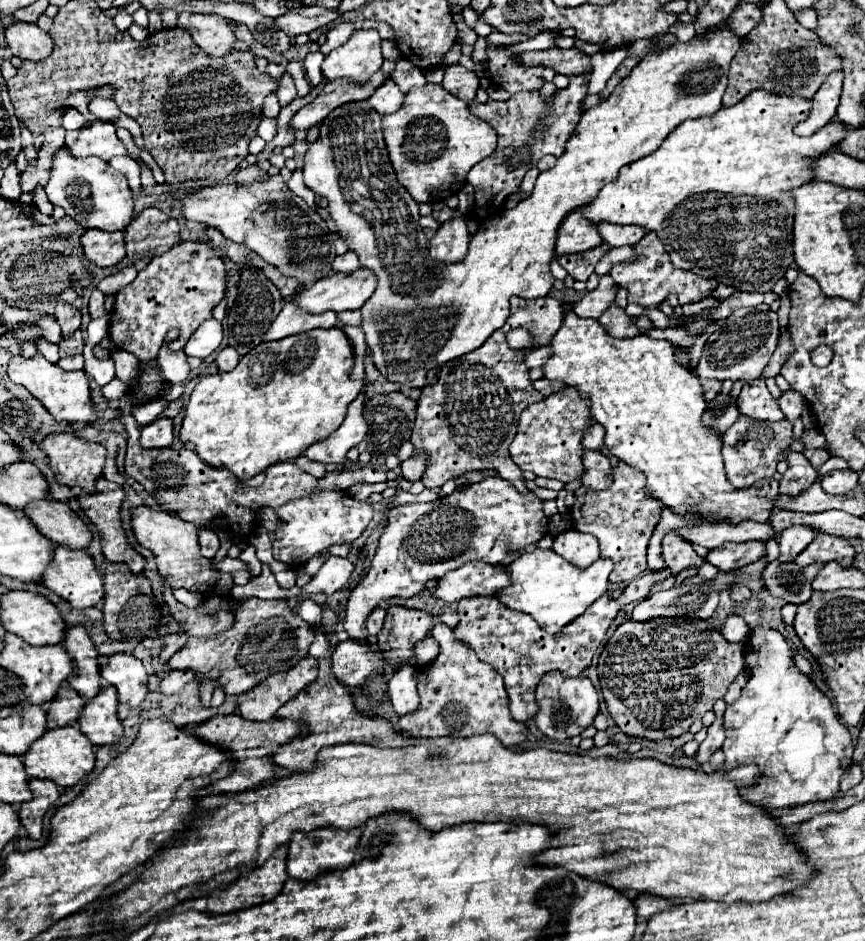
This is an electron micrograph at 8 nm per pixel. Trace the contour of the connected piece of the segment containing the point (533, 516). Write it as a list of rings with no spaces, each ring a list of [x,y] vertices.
[[[499,476],[485,478],[477,484],[459,486],[459,488],[455,488],[453,494],[443,496],[435,502],[395,506],[389,512],[389,522],[379,538],[379,546],[377,546],[377,552],[371,560],[369,572],[357,584],[357,588],[353,588],[349,594],[343,628],[347,630],[349,638],[367,640],[365,616],[369,616],[373,606],[377,606],[383,600],[393,598],[393,596],[401,596],[401,598],[417,596],[419,592],[425,590],[429,580],[439,580],[441,576],[445,576],[445,572],[451,572],[471,560],[485,560],[489,564],[507,562],[509,554],[537,544],[547,534],[547,526],[549,526],[549,518],[543,514],[541,500],[535,494],[521,496],[509,480],[503,480]]]

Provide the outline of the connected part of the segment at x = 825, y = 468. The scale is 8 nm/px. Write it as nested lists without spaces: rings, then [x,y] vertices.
[[[831,456],[819,470],[817,470],[817,480],[821,480],[821,476],[825,476],[827,472],[831,472],[831,470],[841,470],[841,468],[849,468],[849,464],[845,464],[845,460],[841,460],[841,458],[835,458],[835,456]]]

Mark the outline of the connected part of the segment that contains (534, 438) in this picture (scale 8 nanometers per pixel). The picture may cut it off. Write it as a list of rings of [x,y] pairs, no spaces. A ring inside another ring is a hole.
[[[565,386],[563,390],[543,398],[541,402],[527,406],[519,418],[517,436],[509,446],[513,462],[521,470],[531,470],[537,476],[555,478],[561,482],[573,482],[577,478],[583,478],[585,466],[581,438],[591,424],[589,406],[589,400],[583,398],[573,386]]]

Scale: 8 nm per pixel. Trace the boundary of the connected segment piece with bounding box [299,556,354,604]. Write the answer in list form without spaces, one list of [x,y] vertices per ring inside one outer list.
[[[329,556],[321,570],[313,576],[313,580],[307,586],[303,586],[299,600],[313,598],[317,604],[323,604],[329,594],[333,594],[335,590],[343,588],[349,582],[353,570],[354,565],[347,558]]]

